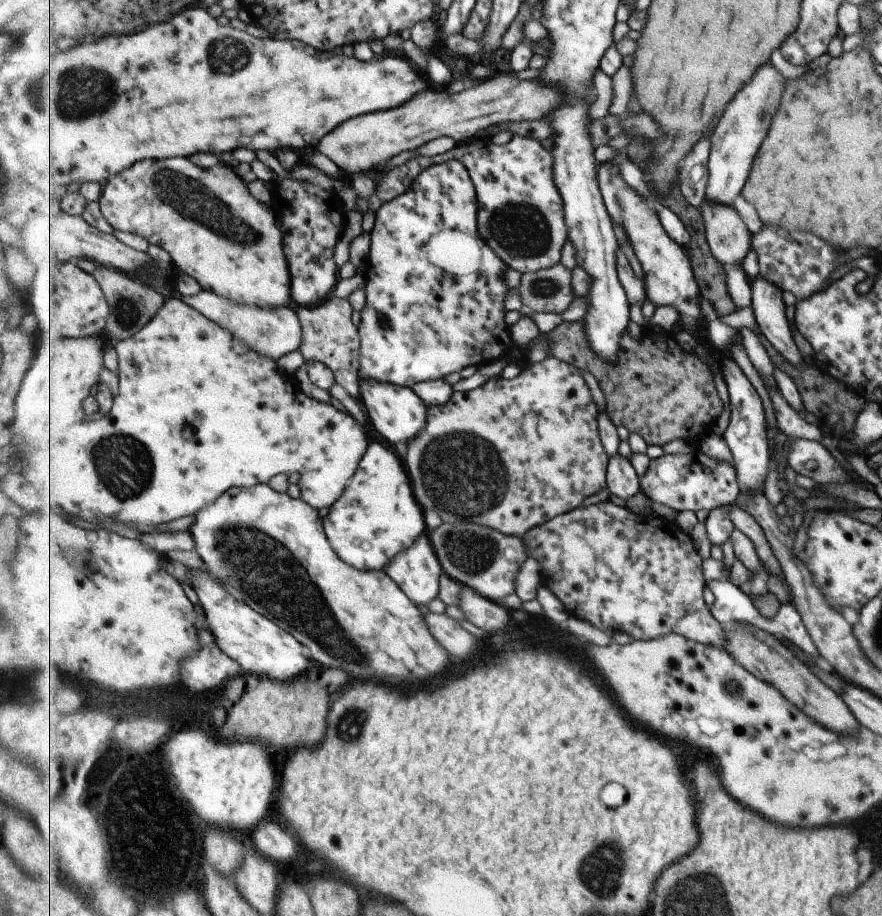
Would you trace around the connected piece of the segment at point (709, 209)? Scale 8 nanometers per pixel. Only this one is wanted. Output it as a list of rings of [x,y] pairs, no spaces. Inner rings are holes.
[[[706,200],[701,212],[706,221],[712,254],[728,271],[742,265],[751,252],[753,232],[745,226],[735,208]]]

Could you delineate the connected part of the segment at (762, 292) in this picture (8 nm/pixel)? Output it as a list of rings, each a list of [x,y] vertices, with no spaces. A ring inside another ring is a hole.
[[[758,276],[752,284],[752,292],[752,309],[762,334],[783,359],[799,369],[805,360],[793,340],[793,323],[785,316],[783,291]]]

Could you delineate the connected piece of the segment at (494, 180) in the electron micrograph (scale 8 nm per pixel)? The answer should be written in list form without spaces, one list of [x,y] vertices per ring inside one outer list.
[[[514,135],[505,145],[493,144],[491,138],[473,137],[461,143],[450,152],[435,157],[417,157],[410,159],[401,166],[385,173],[377,182],[376,194],[383,202],[394,200],[402,196],[417,179],[420,171],[445,163],[450,158],[461,160],[470,171],[470,178],[474,182],[478,194],[478,232],[509,269],[521,273],[538,272],[559,264],[563,244],[569,240],[569,226],[565,220],[565,202],[558,186],[554,182],[554,158],[552,152],[545,150],[539,140]]]

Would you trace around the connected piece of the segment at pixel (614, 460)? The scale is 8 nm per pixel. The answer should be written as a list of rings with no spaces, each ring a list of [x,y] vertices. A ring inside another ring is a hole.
[[[617,454],[611,457],[609,464],[603,470],[602,486],[604,493],[629,500],[641,492],[641,479],[631,466],[629,458]]]

